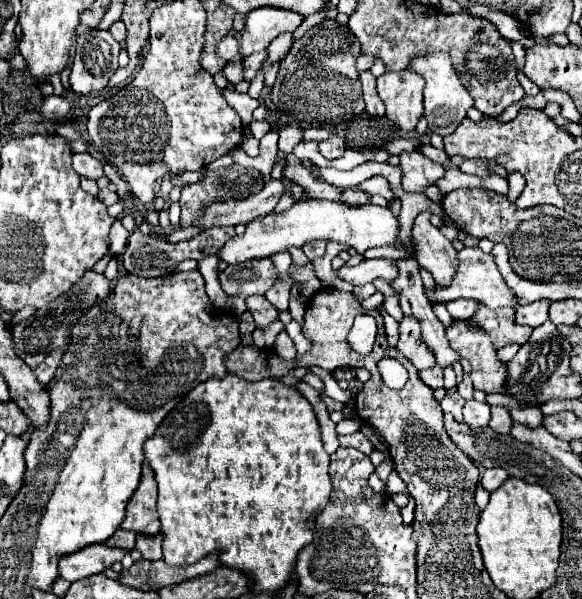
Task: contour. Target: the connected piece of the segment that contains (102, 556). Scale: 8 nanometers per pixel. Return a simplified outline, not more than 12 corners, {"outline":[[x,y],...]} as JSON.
{"outline":[[103,543],[59,557],[59,577],[97,575],[127,551]]}

